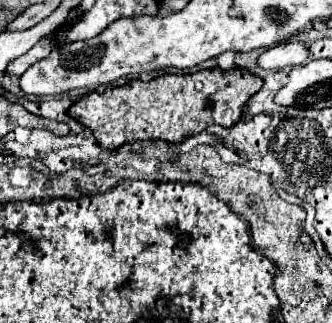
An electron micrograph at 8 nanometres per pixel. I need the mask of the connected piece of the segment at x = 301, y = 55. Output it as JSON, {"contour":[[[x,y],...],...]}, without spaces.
{"contour":[[[280,42],[274,48],[268,48],[260,58],[258,64],[266,70],[276,68],[294,68],[302,66],[308,60],[308,48],[304,42]]]}

